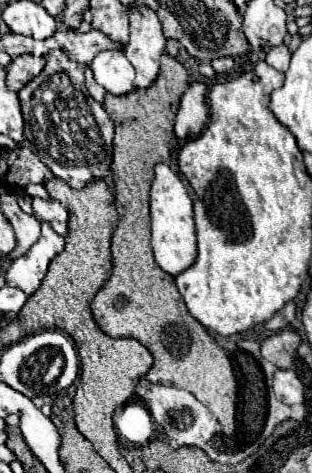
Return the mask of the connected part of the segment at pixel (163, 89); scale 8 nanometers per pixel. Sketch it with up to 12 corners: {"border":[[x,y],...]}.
{"border":[[163,54],[149,88],[105,96],[115,122],[113,272],[91,312],[153,354],[233,434],[225,350],[149,244],[153,168],[189,74]]}

